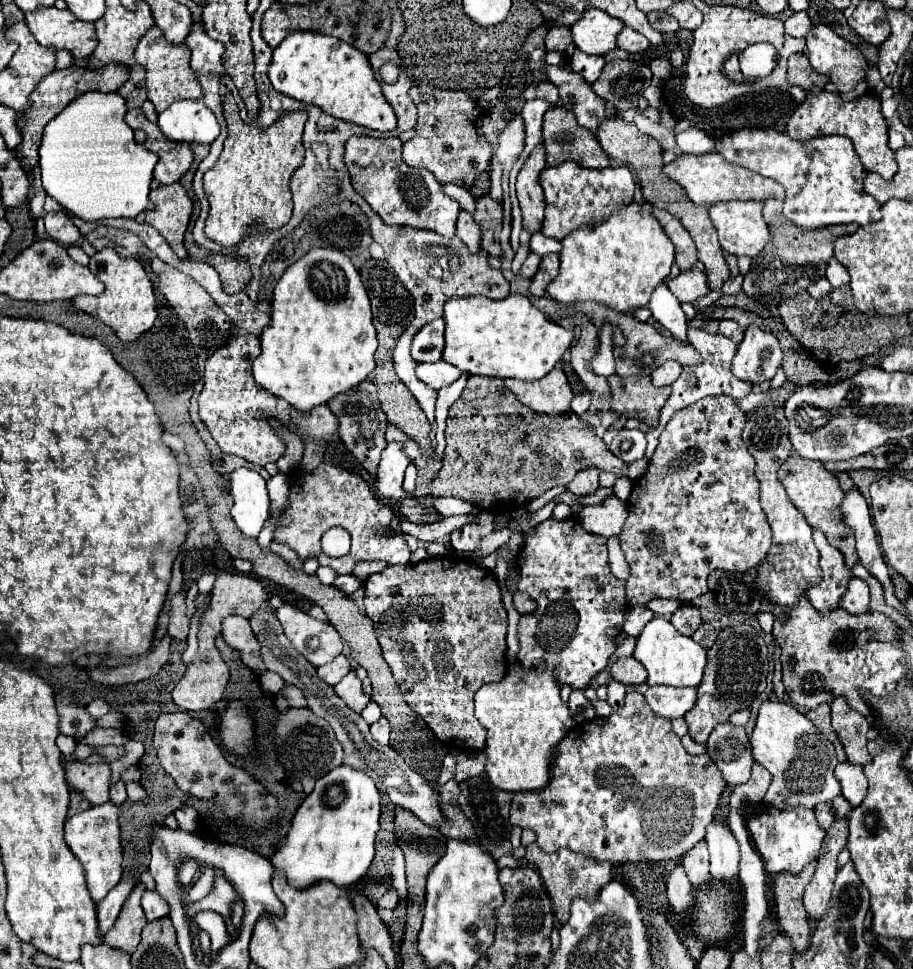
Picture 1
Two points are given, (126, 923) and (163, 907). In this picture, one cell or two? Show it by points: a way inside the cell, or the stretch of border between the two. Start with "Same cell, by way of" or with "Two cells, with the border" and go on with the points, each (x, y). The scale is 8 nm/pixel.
Two cells, with the border (146, 890), (143, 894), (143, 897), (141, 898), (141, 908), (143, 909), (143, 912), (145, 913), (145, 918), (147, 918), (148, 921)

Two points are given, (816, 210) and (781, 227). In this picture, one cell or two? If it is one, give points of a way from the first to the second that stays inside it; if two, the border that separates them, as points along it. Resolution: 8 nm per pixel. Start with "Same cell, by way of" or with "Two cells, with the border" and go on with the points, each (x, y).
Two cells, with the border (783, 201), (783, 214), (793, 224), (796, 224), (803, 230), (816, 230), (825, 226), (852, 223), (858, 224), (860, 227)

